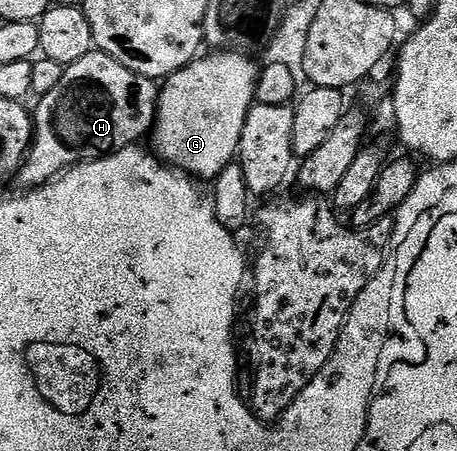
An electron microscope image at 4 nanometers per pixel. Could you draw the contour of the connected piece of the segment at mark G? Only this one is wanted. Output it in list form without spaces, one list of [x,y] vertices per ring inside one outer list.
[[[220,51],[196,57],[187,67],[167,76],[159,93],[159,104],[155,110],[155,147],[153,151],[168,167],[185,171],[196,180],[214,181],[226,167],[236,162],[245,129],[245,121],[251,108],[256,106],[259,90],[260,64],[254,63],[251,55],[240,55],[237,51]]]

